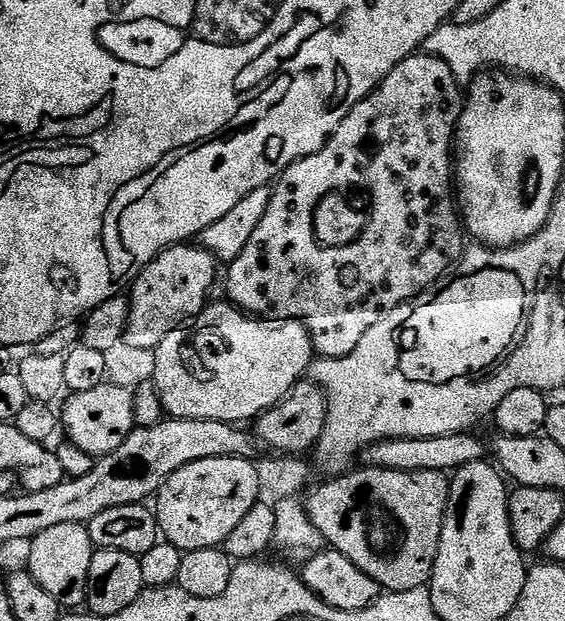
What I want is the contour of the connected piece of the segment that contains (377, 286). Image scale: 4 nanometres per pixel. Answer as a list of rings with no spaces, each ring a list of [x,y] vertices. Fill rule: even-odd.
[[[417,54],[408,56],[400,65],[395,68],[388,77],[378,87],[371,92],[338,126],[338,130],[326,142],[322,150],[313,156],[304,156],[301,160],[293,162],[285,172],[280,173],[272,188],[270,206],[266,206],[266,214],[262,217],[262,222],[258,222],[258,230],[254,230],[254,235],[250,237],[250,242],[246,242],[246,250],[238,254],[232,263],[227,265],[228,277],[224,280],[224,288],[228,291],[227,299],[235,304],[241,312],[251,314],[256,318],[267,318],[272,322],[282,320],[299,320],[305,324],[312,334],[312,346],[317,357],[325,360],[342,358],[358,346],[362,334],[366,330],[378,326],[382,318],[389,316],[394,310],[398,310],[400,304],[410,302],[416,296],[420,296],[431,284],[442,279],[447,272],[452,271],[454,265],[466,251],[466,232],[462,227],[462,217],[458,211],[457,201],[454,199],[454,137],[456,135],[456,123],[460,120],[460,109],[462,107],[462,84],[446,66],[436,56],[427,54]],[[340,184],[368,184],[372,192],[376,192],[376,216],[368,216],[368,236],[360,240],[360,244],[348,247],[347,250],[316,252],[316,246],[312,244],[311,233],[308,232],[308,216],[312,216],[312,204],[328,192],[328,188],[340,188]]]

